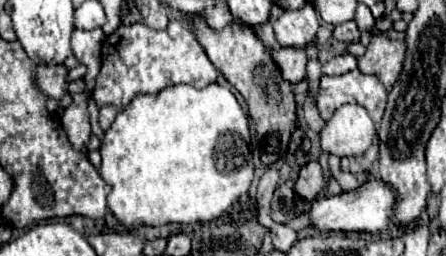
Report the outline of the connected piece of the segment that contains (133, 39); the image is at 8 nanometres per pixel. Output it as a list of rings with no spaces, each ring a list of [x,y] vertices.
[[[169,21],[163,31],[149,29],[145,23],[119,25],[117,31],[105,37],[101,49],[101,71],[95,85],[95,103],[99,107],[113,105],[117,111],[123,111],[135,95],[157,95],[165,87],[175,83],[189,83],[193,87],[207,87],[217,79],[217,69],[205,55],[205,49],[199,45],[191,29],[181,21]]]

